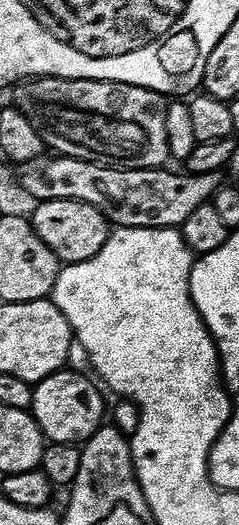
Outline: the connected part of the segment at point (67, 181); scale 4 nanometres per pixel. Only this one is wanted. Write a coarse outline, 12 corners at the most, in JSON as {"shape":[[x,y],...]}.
{"shape":[[18,164],[32,200],[93,205],[115,227],[178,228],[220,172]]}

